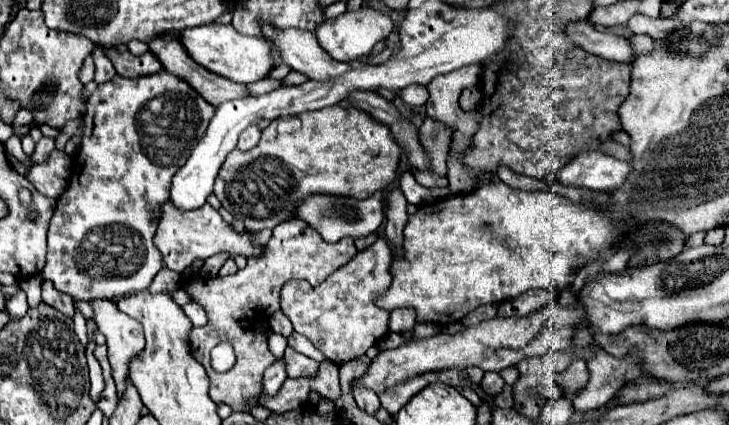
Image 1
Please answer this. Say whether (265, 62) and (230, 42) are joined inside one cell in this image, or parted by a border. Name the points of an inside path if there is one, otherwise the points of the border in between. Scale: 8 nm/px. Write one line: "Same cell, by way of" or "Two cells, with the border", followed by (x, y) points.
Same cell, by way of (246, 54)

